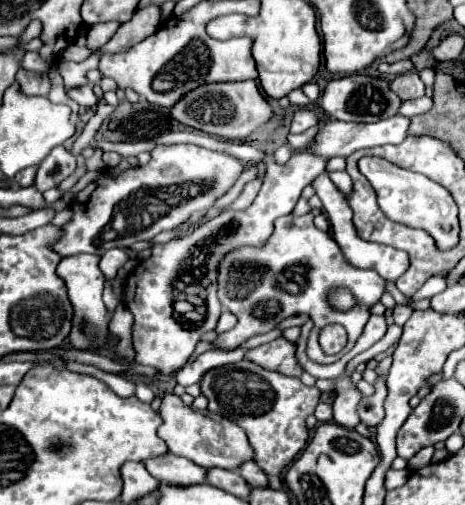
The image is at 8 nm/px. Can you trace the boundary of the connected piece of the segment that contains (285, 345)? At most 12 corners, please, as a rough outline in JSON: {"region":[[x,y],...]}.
{"region":[[285,337],[251,349],[245,359],[297,375],[305,385],[317,379],[295,359],[297,345]]}

